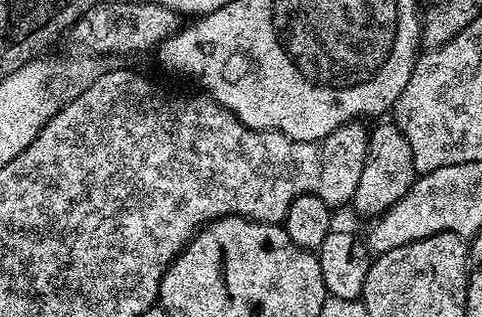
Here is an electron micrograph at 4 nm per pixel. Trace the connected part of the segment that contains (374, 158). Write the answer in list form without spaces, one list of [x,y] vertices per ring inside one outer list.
[[[393,123],[378,125],[368,133],[364,171],[360,171],[360,183],[356,183],[352,206],[360,216],[373,219],[395,205],[410,190],[415,180],[412,147],[408,147],[408,139],[404,139],[402,132]]]

